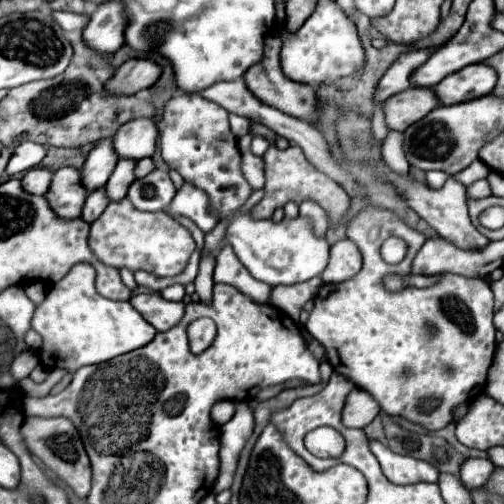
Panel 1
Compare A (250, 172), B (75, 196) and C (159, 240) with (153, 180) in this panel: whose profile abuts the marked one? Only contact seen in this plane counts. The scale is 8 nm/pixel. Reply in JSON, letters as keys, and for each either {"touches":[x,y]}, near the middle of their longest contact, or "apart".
{"A":"apart","B":"apart","C":{"touches":[140,209]}}

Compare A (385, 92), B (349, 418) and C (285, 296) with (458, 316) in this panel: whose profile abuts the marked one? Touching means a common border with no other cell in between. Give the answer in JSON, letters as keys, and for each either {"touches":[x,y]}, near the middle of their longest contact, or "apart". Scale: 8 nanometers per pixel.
{"A":"apart","B":{"touches":[371,395]},"C":{"touches":[317,292]}}

